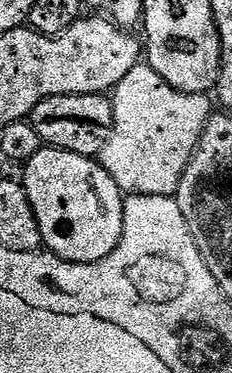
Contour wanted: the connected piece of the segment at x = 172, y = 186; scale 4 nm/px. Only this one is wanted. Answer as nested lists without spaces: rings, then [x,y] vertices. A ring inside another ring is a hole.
[[[139,65],[130,70],[128,77],[124,77],[124,81],[120,81],[112,92],[114,128],[100,156],[103,169],[109,173],[112,177],[112,181],[116,181],[116,185],[122,192],[126,195],[151,195],[152,197],[160,197],[161,195],[173,196],[175,192],[177,192],[180,181],[184,177],[184,169],[188,165],[188,161],[192,157],[192,153],[196,149],[196,145],[200,139],[200,133],[204,129],[206,122],[210,120],[212,108],[210,108],[209,98],[211,99],[211,96],[206,93],[197,95],[196,93],[177,91],[172,85],[168,85],[168,81],[164,81],[164,77],[160,77],[160,73],[156,73],[149,65]]]

